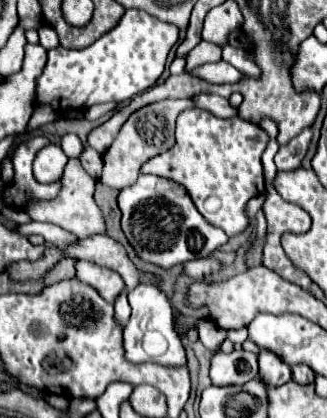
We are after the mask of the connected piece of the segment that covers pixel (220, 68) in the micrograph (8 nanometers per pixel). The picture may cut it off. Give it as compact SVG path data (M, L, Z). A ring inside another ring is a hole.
M222 59L216 63L206 63L202 67L196 67L190 73L210 83L238 82L242 78L242 74L235 67Z

